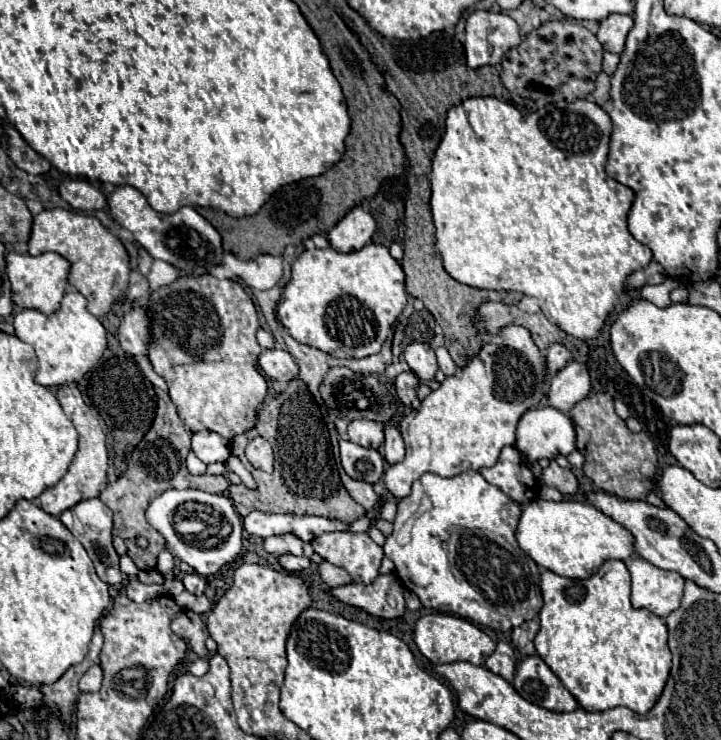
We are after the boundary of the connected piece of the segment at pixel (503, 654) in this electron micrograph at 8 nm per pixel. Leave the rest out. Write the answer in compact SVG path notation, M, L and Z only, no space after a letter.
M500 641L496 645L496 651L486 659L486 667L492 673L502 675L504 679L512 681L514 679L514 671L516 671L516 655L514 655L514 649L506 641Z

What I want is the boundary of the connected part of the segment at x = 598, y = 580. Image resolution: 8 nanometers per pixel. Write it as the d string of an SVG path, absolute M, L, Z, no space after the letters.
M610 559L590 579L566 579L552 571L544 571L540 587L544 607L540 611L540 631L534 645L542 661L560 677L580 707L586 711L606 711L622 705L636 713L648 713L666 685L672 667L672 653L666 643L666 621L648 609L632 607L630 573L626 563Z

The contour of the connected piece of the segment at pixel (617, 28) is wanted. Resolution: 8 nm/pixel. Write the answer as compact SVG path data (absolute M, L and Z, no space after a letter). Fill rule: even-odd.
M608 15L604 21L600 21L600 29L596 33L602 47L610 53L622 53L626 35L632 29L634 21L630 15Z

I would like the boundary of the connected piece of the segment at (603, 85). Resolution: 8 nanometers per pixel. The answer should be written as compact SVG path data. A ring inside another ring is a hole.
M600 73L596 79L596 89L594 89L594 101L600 107L606 107L610 103L610 77L606 73Z

